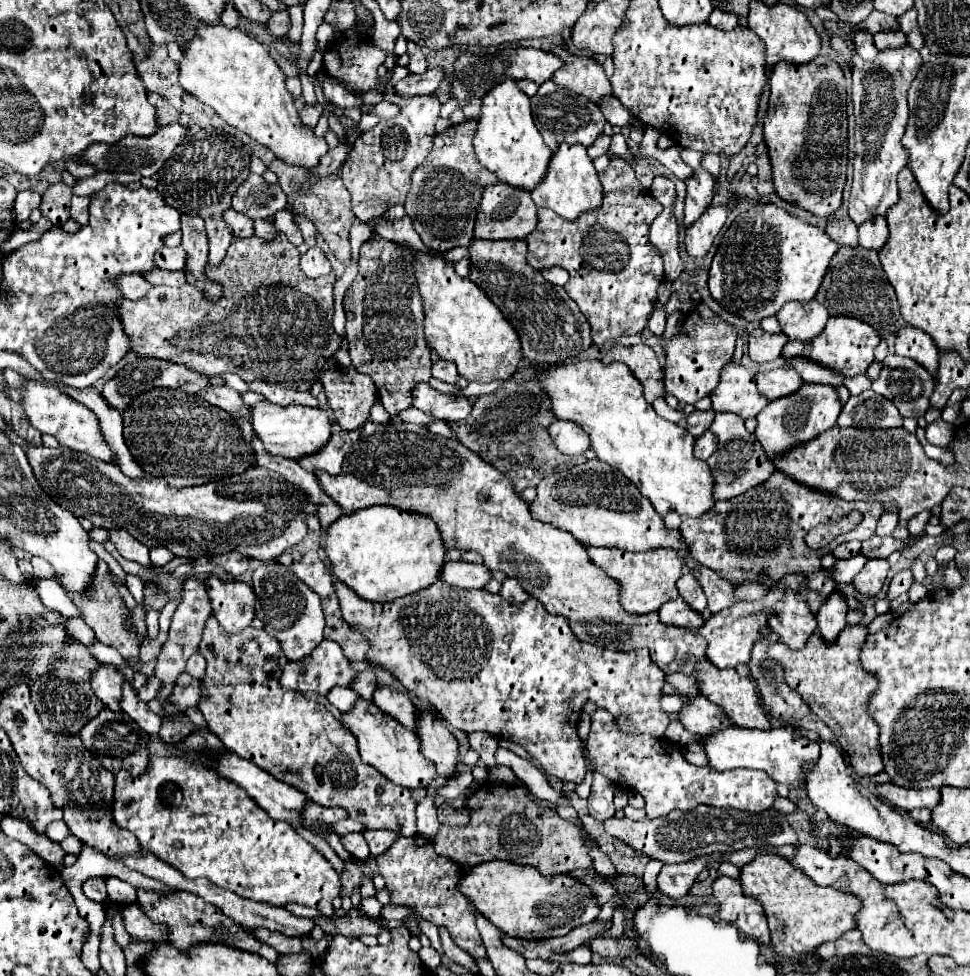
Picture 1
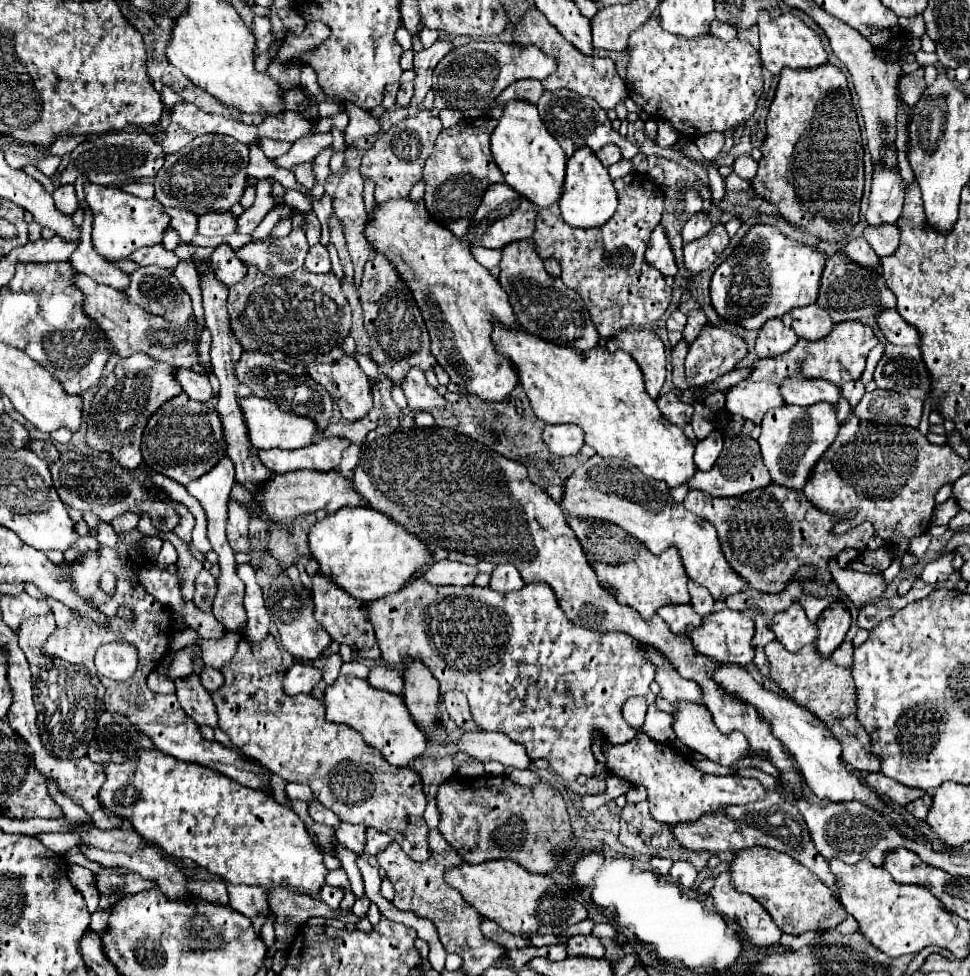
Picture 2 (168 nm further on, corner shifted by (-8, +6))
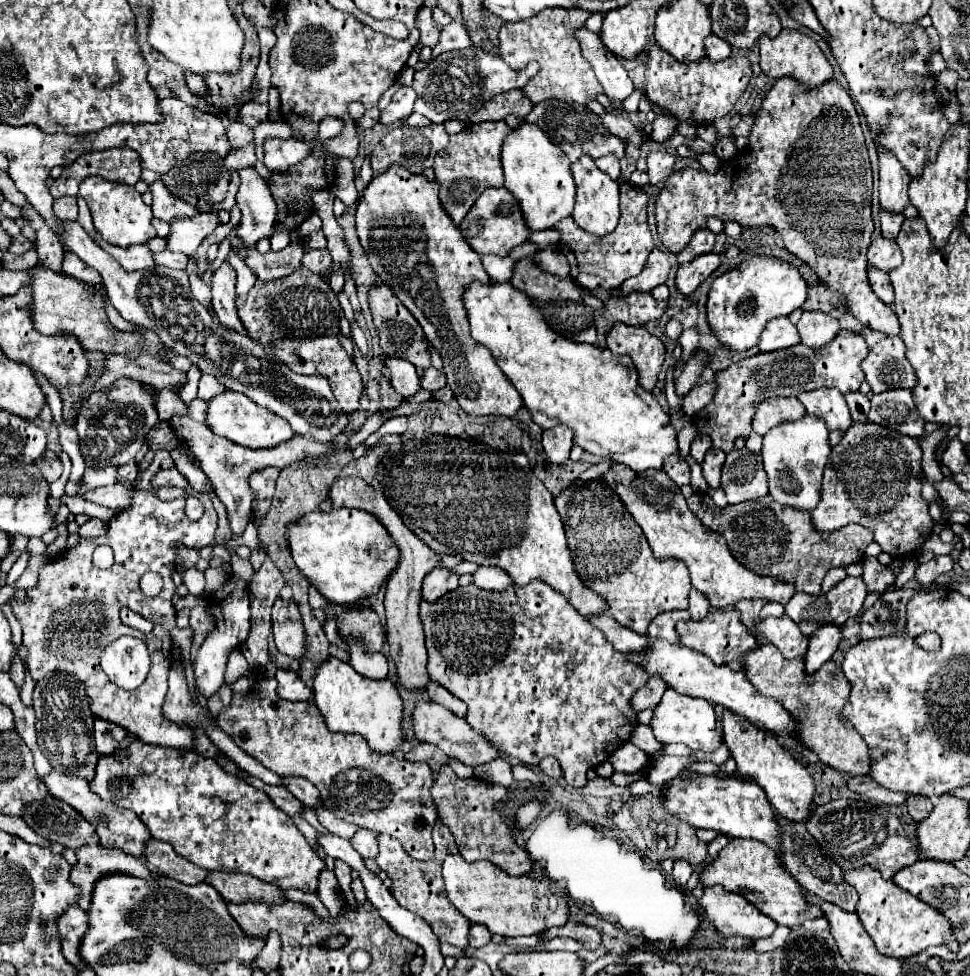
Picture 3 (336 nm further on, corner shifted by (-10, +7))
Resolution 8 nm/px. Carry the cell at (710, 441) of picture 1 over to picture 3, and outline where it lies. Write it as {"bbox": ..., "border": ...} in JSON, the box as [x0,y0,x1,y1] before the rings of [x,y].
{"bbox":[703,448,725,490],"border":[[[711,448],[705,454],[705,460],[703,460],[703,476],[705,476],[707,484],[709,484],[709,488],[713,488],[713,490],[721,488],[721,468],[723,468],[723,462],[725,462],[725,452],[723,450]]]}

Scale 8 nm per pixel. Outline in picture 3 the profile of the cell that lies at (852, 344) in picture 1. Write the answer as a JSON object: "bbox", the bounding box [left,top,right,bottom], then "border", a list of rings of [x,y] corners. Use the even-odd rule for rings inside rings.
{"bbox":[693,330,869,452],"border":[[[841,330],[839,336],[827,348],[807,348],[803,344],[775,350],[775,352],[759,352],[751,358],[743,358],[729,368],[715,374],[715,398],[701,412],[693,416],[693,426],[699,434],[711,438],[711,448],[719,448],[723,452],[731,452],[737,438],[747,440],[751,434],[751,418],[755,408],[771,398],[771,396],[799,396],[799,392],[809,392],[817,388],[837,388],[841,394],[859,390],[865,380],[861,370],[861,360],[867,356],[869,346],[865,344],[861,334]],[[767,380],[773,390],[767,390]]]}

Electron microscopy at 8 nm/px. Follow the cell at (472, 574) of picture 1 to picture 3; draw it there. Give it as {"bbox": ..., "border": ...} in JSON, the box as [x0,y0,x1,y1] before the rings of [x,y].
{"bbox":[421,568,459,602],"border":[[[433,568],[425,580],[423,580],[423,586],[421,586],[421,594],[423,594],[423,600],[427,602],[435,602],[439,600],[443,594],[455,590],[459,586],[459,576],[457,574],[451,574],[447,568]]]}

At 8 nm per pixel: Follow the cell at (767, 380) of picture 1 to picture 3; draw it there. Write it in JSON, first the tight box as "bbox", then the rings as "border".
{"bbox":[797,388,853,432],"border":[[[819,388],[815,392],[803,392],[797,398],[811,416],[817,416],[827,424],[827,430],[845,432],[853,422],[843,394],[839,394],[835,388]]]}

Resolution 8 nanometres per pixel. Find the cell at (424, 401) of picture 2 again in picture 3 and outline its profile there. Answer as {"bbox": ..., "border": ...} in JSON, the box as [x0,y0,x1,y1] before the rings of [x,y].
{"bbox":[385,358,419,396],"border":[[[385,358],[385,374],[391,382],[391,386],[403,396],[411,396],[419,390],[419,378],[415,372],[415,366],[403,358]]]}

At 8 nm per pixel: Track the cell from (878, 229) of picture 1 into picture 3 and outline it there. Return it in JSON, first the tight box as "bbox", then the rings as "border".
{"bbox":[867,236,901,272],"border":[[[883,236],[873,238],[869,252],[867,252],[867,266],[879,268],[883,272],[891,272],[901,264],[901,252],[895,240],[887,240]]]}

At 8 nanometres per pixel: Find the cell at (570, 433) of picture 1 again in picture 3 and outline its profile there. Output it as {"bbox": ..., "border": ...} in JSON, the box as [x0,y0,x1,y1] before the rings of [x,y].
{"bbox":[543,426,573,464],"border":[[[555,426],[543,432],[543,450],[553,464],[563,464],[565,460],[569,460],[571,446],[573,446],[571,428]]]}

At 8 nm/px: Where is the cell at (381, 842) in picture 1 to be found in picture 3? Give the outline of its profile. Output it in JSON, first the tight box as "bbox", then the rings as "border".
{"bbox":[349,830,377,860],"border":[[[357,830],[349,840],[353,848],[363,856],[363,860],[373,860],[377,856],[377,834],[371,830]]]}

